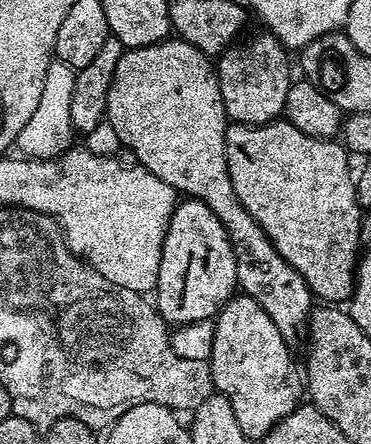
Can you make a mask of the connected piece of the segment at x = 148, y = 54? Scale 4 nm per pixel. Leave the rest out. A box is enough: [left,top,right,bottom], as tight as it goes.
[106,36,314,348]

